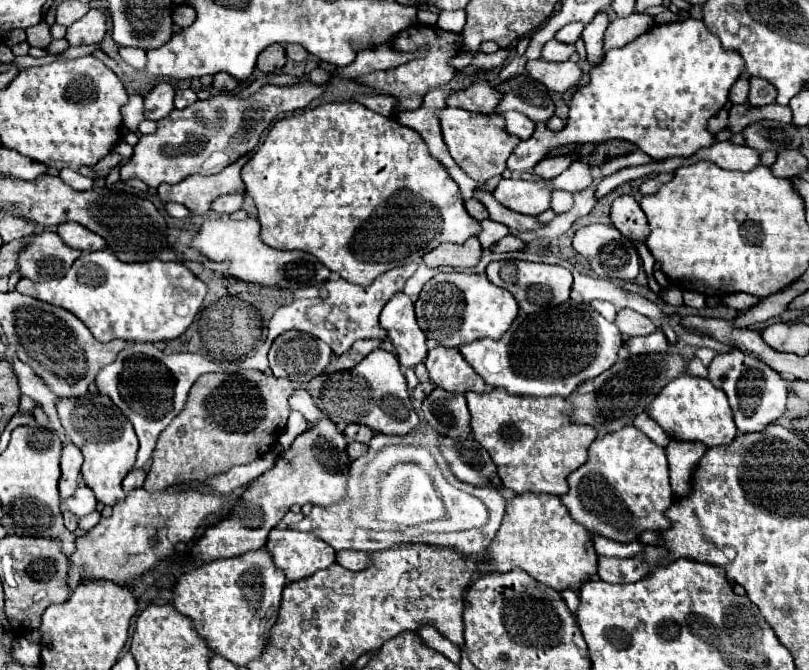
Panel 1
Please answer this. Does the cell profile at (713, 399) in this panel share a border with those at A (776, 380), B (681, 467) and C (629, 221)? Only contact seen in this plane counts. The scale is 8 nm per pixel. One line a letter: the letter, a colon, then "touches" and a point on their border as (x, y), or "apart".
A: touches (727, 401)
B: touches (690, 441)
C: apart

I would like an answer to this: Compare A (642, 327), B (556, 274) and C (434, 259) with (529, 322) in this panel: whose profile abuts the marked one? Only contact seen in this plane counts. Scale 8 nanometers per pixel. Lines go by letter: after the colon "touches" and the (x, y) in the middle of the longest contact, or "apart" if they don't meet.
A: touches (619, 329)
B: touches (527, 312)
C: apart

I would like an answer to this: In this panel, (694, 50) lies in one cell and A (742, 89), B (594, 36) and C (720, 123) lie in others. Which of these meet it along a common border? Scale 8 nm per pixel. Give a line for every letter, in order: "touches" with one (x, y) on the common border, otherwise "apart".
A: touches (732, 85)
B: touches (599, 60)
C: touches (709, 120)

